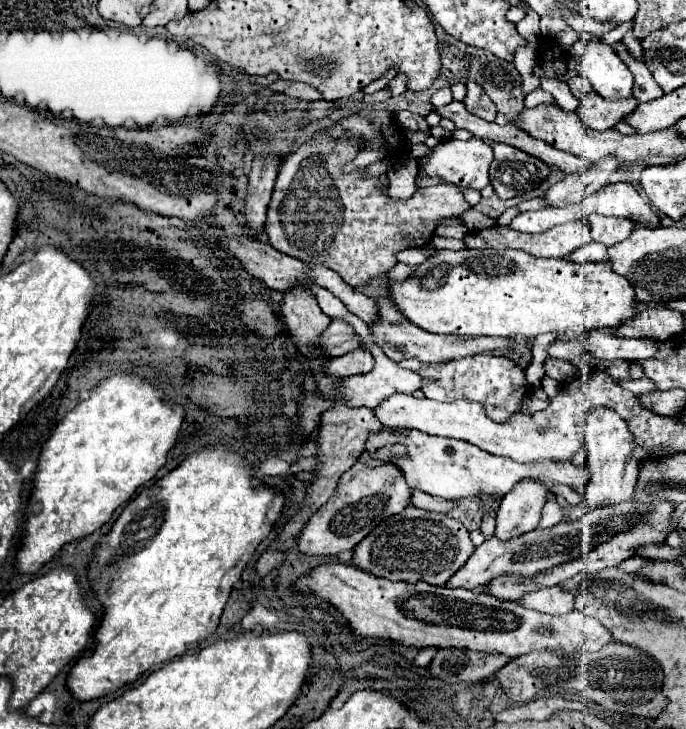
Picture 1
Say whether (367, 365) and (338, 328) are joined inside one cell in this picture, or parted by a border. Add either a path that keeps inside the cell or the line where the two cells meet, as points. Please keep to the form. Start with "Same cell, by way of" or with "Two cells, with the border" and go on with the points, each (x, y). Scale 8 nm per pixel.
Two cells, with the border (331, 358), (341, 357), (342, 355), (349, 353), (350, 351), (355, 351), (356, 349), (359, 349), (362, 345)

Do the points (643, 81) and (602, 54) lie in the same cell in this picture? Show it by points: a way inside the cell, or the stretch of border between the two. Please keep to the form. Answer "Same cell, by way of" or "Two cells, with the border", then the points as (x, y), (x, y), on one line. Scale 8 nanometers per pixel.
Two cells, with the border (612, 46), (612, 49), (616, 52), (616, 55), (628, 66), (628, 69), (632, 72), (632, 96)

